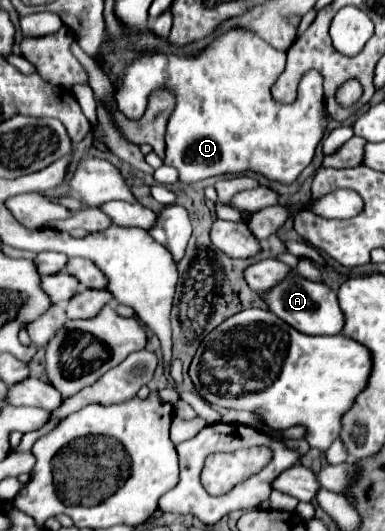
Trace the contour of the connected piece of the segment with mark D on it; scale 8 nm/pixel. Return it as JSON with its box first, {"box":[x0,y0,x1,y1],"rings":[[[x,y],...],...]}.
{"box":[118,28,330,184],"rings":[[[232,28],[228,34],[214,40],[202,54],[184,58],[172,54],[144,54],[126,68],[124,86],[118,90],[118,110],[136,120],[144,114],[148,94],[160,86],[168,86],[176,94],[176,110],[172,112],[166,128],[166,149],[164,164],[180,172],[180,182],[192,184],[210,176],[220,174],[240,174],[240,172],[222,172],[222,170],[246,170],[264,174],[270,180],[290,184],[298,174],[312,162],[314,150],[324,136],[330,116],[326,116],[324,94],[322,94],[322,76],[316,70],[310,70],[305,78],[306,85],[299,85],[296,100],[292,104],[276,102],[270,94],[272,80],[286,66],[286,52],[280,52],[266,44],[250,30]]]}

